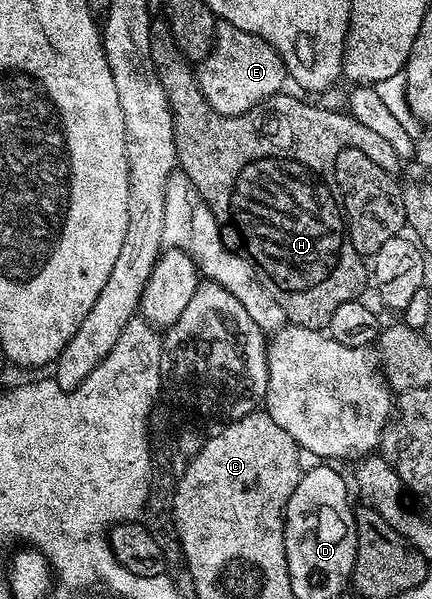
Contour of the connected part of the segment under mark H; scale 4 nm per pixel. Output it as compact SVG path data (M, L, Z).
M163 19L153 20L152 30L150 31L150 55L154 63L154 71L158 75L158 83L162 83L162 87L166 91L166 99L172 112L172 127L174 129L176 159L179 168L183 169L186 176L189 177L192 188L198 194L199 200L203 204L209 205L210 199L212 201L220 199L220 207L224 207L228 203L228 199L226 199L228 191L230 191L232 183L236 183L236 211L230 215L230 224L224 225L222 229L225 246L231 247L256 268L256 278L262 283L262 287L266 287L266 291L270 291L270 295L274 295L274 299L282 307L285 318L291 324L301 325L307 329L323 330L330 323L333 311L342 303L357 300L361 296L360 292L364 289L364 280L369 280L370 277L369 270L366 268L365 258L358 251L354 251L352 240L348 238L342 205L338 200L337 190L334 188L336 183L334 179L334 163L336 162L338 151L349 148L360 150L364 155L369 156L374 163L377 163L378 167L382 167L383 170L393 175L399 174L398 171L400 166L402 166L402 160L398 153L396 153L389 140L382 138L375 131L370 131L369 127L352 117L348 111L339 113L336 109L323 109L320 105L311 105L308 101L299 101L298 98L291 97L288 91L275 93L273 97L267 97L265 101L258 103L250 111L239 113L236 117L222 116L221 113L214 111L206 103L206 99L200 90L200 85L196 81L193 66L184 58L182 51L178 51L178 47L174 43L174 35L170 31L167 21Z

